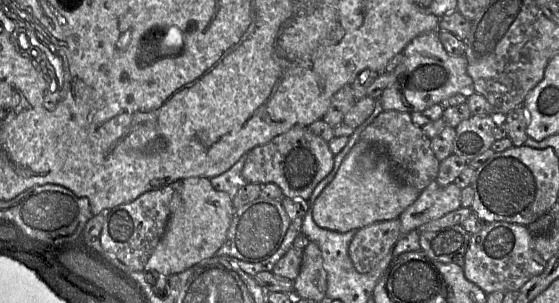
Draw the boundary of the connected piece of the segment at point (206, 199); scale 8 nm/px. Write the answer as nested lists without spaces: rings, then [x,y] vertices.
[[[191,177],[182,180],[181,187],[170,201],[170,217],[165,233],[144,271],[168,276],[214,257],[225,240],[234,212],[231,197],[226,192],[215,190],[208,178]]]

